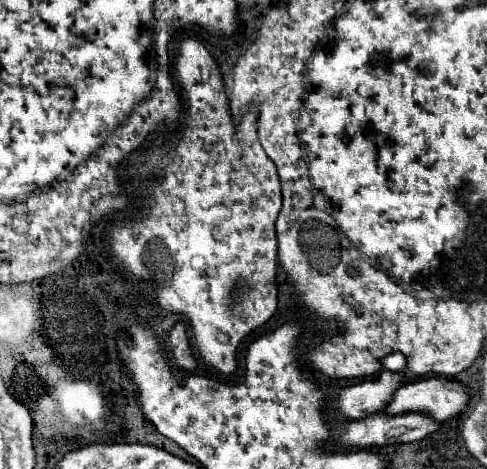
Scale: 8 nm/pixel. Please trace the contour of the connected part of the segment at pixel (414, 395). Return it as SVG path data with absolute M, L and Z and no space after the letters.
M425 378L397 388L391 402L381 412L387 416L419 412L435 422L445 422L467 406L469 396L469 388L455 380Z

